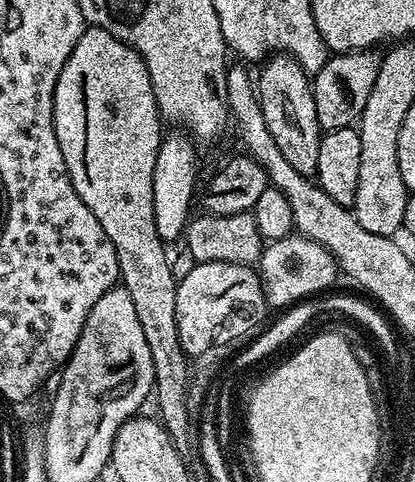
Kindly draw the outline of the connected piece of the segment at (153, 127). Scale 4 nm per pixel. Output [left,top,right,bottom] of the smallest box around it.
[54,27,196,458]

